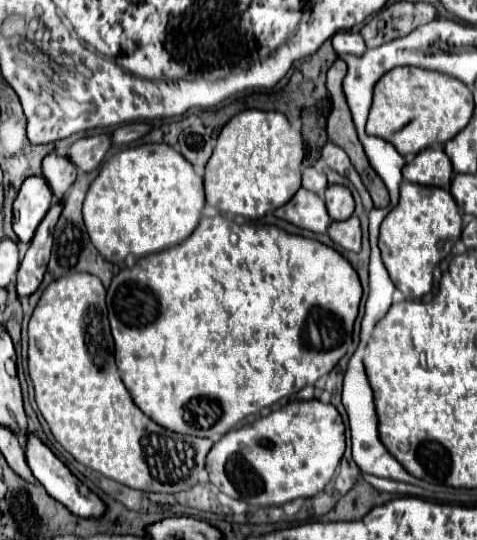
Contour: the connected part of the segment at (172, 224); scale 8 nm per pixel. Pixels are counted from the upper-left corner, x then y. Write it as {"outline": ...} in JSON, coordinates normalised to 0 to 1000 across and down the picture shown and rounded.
{"outline":[[[300,267],[254,278],[216,304],[208,326],[191,337],[182,356],[174,378],[174,407],[208,470],[229,485],[258,485],[270,470],[294,478],[384,448],[417,415],[426,385],[426,330],[409,322],[400,304],[392,304],[392,296],[384,296],[384,289],[375,289],[375,281],[354,267]]]}

